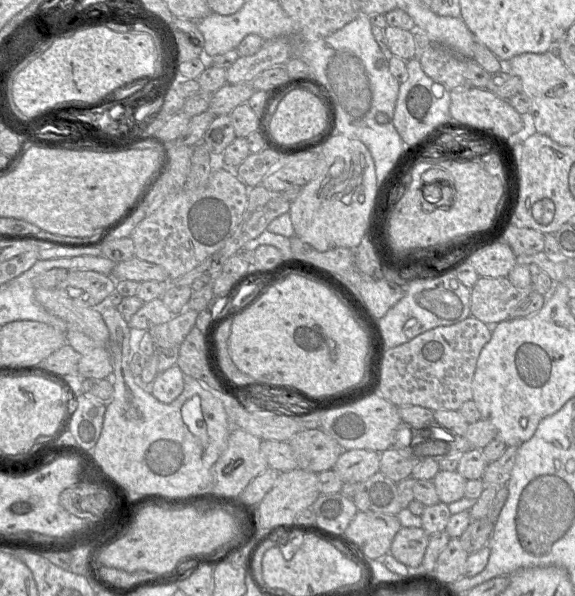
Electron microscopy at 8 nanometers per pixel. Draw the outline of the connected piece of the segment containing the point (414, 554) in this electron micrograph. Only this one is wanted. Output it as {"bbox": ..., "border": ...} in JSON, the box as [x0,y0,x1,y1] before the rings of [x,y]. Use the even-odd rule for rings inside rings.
{"bbox":[390,527,430,568],"border":[[[401,527],[395,535],[390,554],[409,568],[421,565],[430,535],[423,528]]]}

